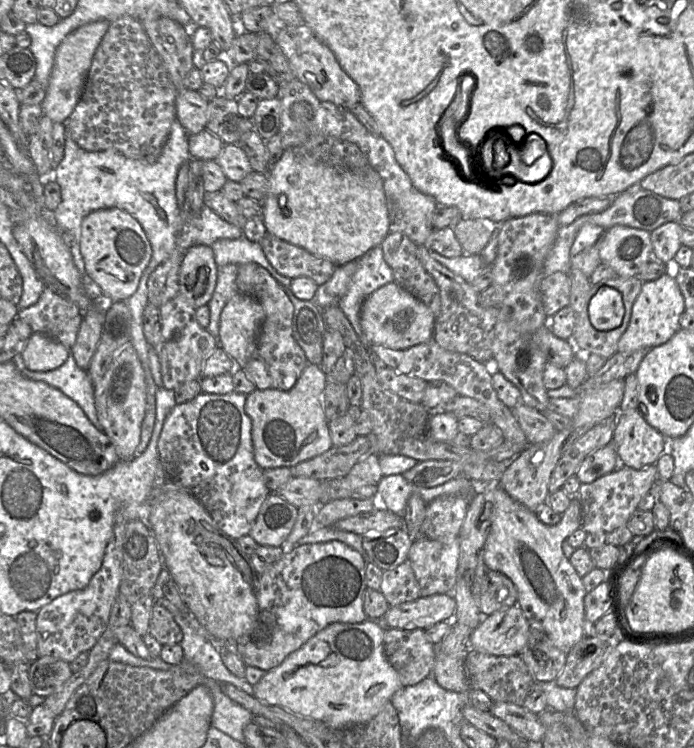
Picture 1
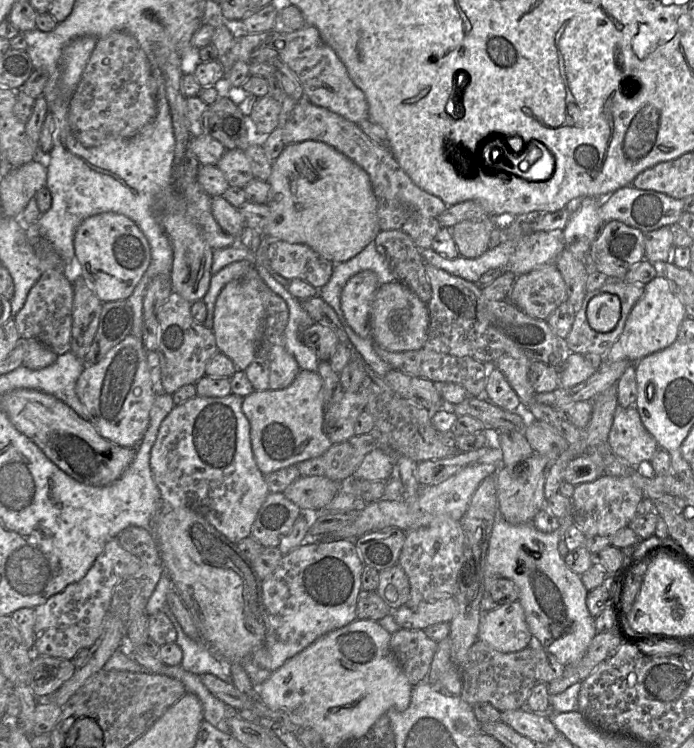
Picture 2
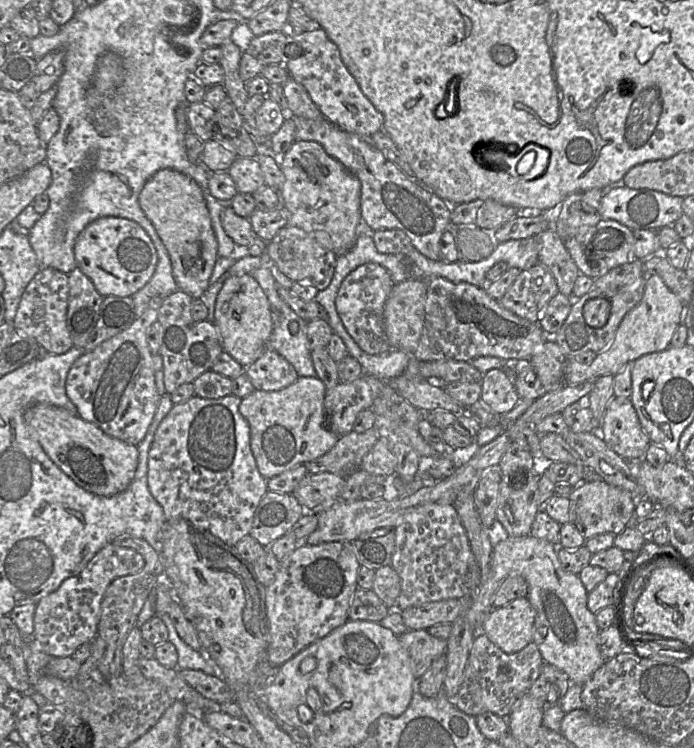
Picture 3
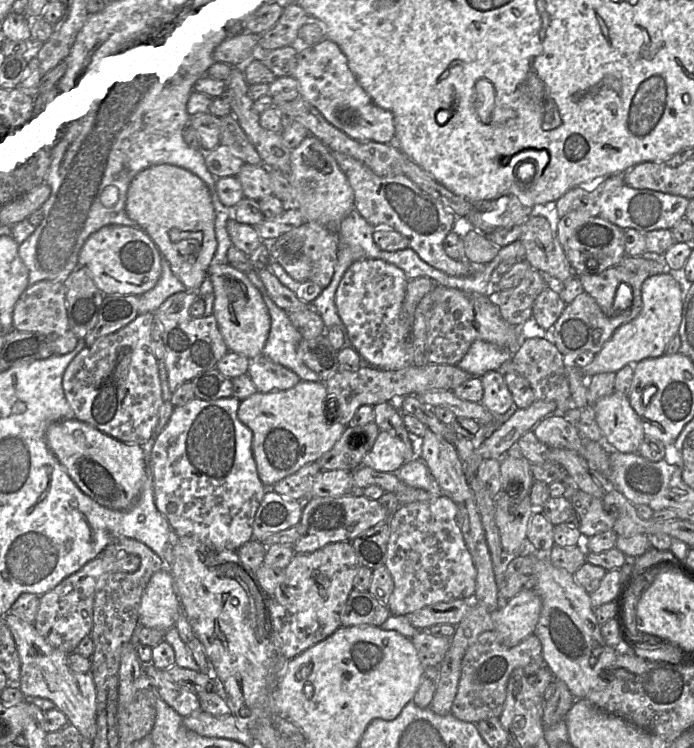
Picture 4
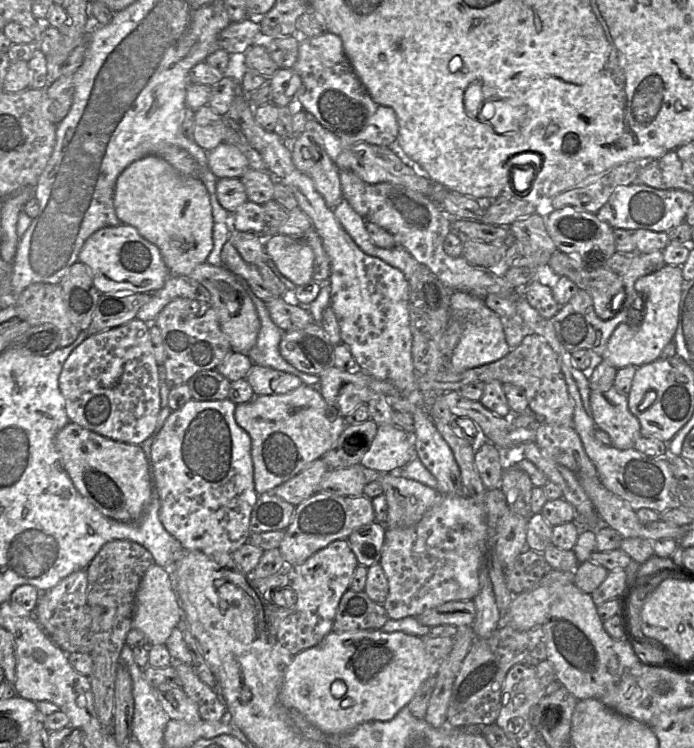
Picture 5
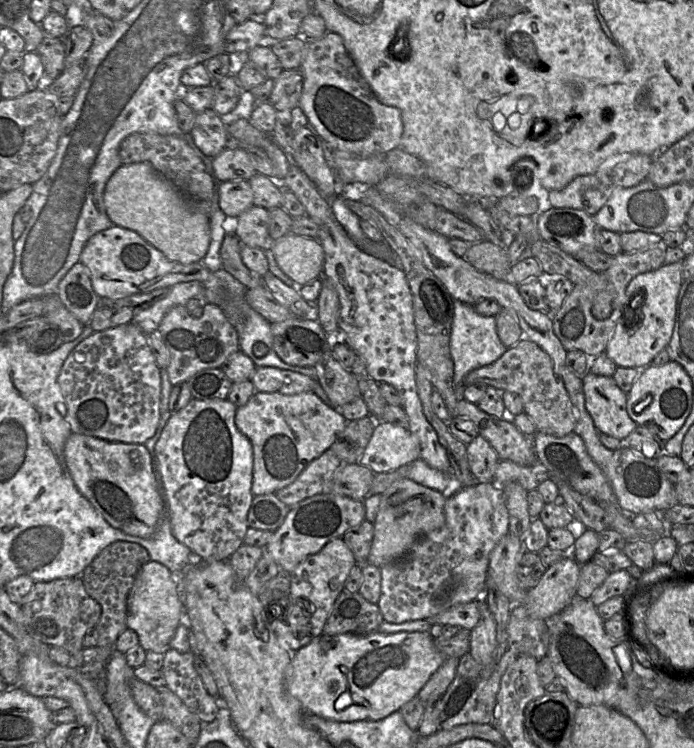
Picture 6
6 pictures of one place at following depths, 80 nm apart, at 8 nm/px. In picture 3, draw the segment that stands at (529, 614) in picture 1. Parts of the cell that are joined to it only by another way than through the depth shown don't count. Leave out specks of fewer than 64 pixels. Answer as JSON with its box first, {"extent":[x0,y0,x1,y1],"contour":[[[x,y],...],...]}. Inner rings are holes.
{"extent":[468,520,605,684],"contour":[[[497,520],[489,530],[489,537],[493,544],[490,566],[485,576],[481,576],[480,571],[480,582],[468,608],[468,619],[475,634],[482,633],[483,623],[493,609],[493,597],[501,582],[508,576],[522,576],[528,584],[526,597],[536,613],[532,642],[537,645],[544,662],[565,672],[572,684],[585,684],[605,659],[598,646],[600,629],[595,614],[588,609],[588,592],[578,575],[561,566],[557,557],[558,546],[546,540],[530,534],[508,536]]]}

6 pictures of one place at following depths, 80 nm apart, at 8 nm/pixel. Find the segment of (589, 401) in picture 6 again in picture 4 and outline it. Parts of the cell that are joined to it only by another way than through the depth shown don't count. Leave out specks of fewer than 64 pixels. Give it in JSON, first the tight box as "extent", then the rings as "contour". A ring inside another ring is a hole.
{"extent":[593,393,645,453],"contour":[[[615,393],[600,398],[593,406],[604,442],[611,450],[636,453],[645,436],[639,416],[627,396]]]}

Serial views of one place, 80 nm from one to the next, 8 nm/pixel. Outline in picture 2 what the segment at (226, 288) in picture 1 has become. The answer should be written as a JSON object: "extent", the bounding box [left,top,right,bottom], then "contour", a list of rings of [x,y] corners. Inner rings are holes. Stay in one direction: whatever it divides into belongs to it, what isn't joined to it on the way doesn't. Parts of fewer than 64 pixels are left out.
{"extent":[203,260,253,331],"contour":[[[246,260],[237,261],[225,266],[218,273],[212,275],[208,291],[203,297],[203,301],[207,307],[207,316],[203,323],[206,328],[213,331],[215,303],[223,287],[227,283],[242,277],[251,267],[253,267],[252,264]]]}

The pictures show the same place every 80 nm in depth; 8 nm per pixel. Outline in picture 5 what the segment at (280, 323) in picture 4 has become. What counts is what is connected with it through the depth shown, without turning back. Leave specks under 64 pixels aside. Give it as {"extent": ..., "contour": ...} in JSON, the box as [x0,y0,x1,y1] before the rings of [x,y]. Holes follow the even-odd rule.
{"extent":[236,277,320,385],"contour":[[[242,277],[236,278],[254,303],[260,321],[260,330],[256,344],[247,353],[251,361],[256,365],[267,366],[296,375],[306,385],[319,383],[320,377],[318,375],[305,373],[296,369],[281,356],[279,344],[284,332],[271,320],[266,308],[266,302],[259,299],[251,291],[248,283]]]}

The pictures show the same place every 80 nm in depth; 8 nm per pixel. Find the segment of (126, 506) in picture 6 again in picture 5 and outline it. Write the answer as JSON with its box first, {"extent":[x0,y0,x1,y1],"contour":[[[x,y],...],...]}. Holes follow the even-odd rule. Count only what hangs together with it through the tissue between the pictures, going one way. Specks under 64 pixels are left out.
{"extent":[55,422,151,522],"contour":[[[68,422],[55,437],[62,465],[76,490],[103,515],[120,522],[136,522],[151,496],[147,458],[140,445],[115,441]]]}

